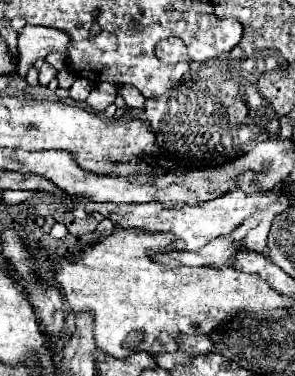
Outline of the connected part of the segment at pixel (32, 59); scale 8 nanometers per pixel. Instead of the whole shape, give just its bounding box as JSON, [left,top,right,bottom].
[18,25,68,75]

